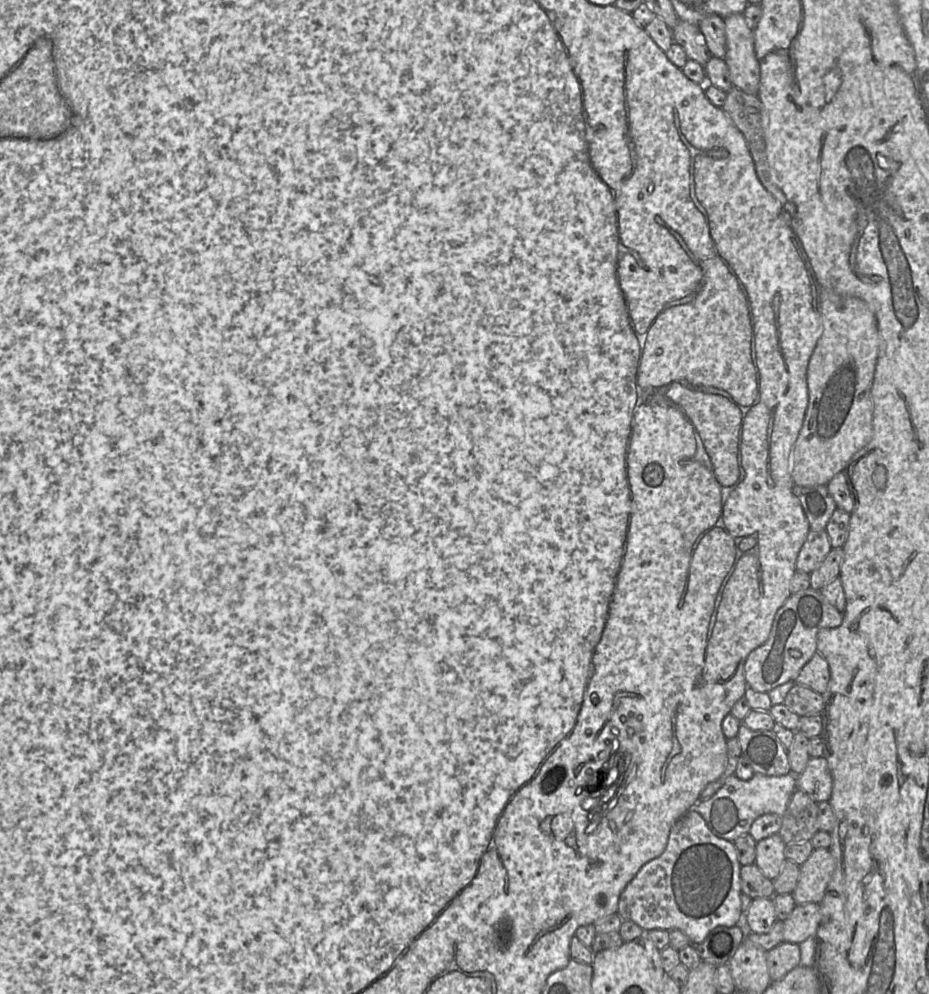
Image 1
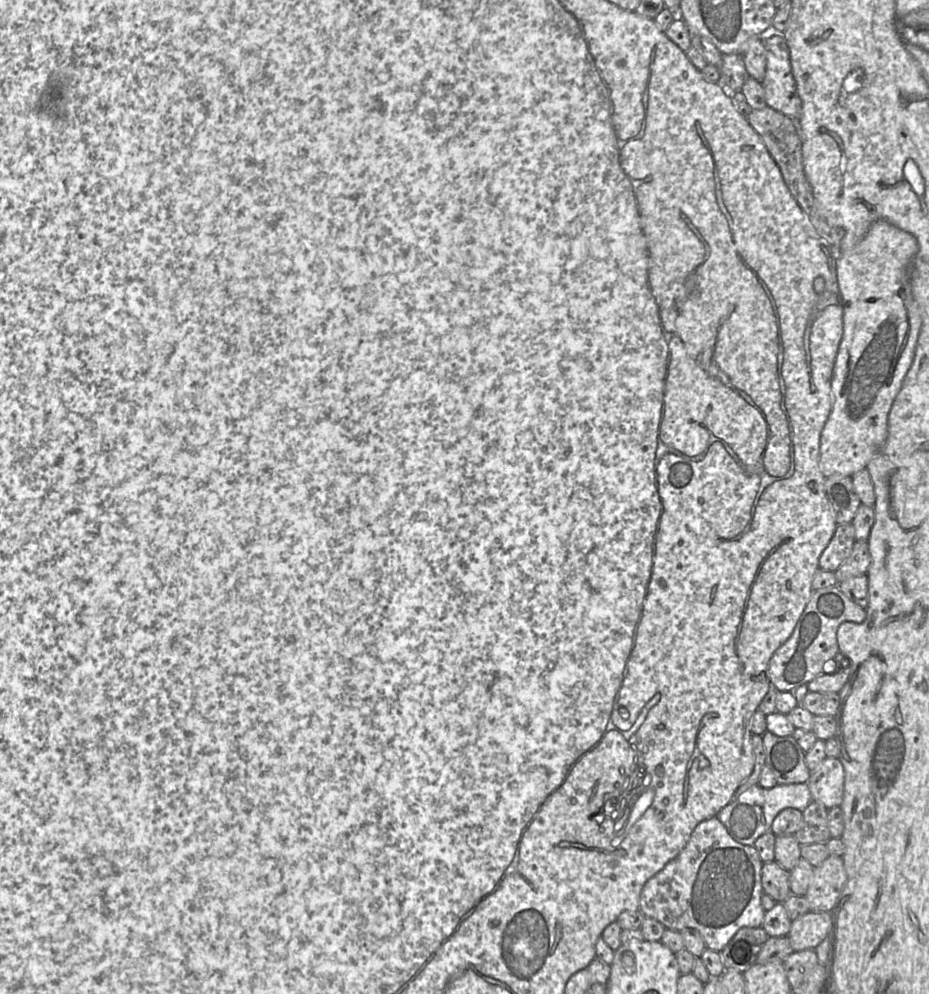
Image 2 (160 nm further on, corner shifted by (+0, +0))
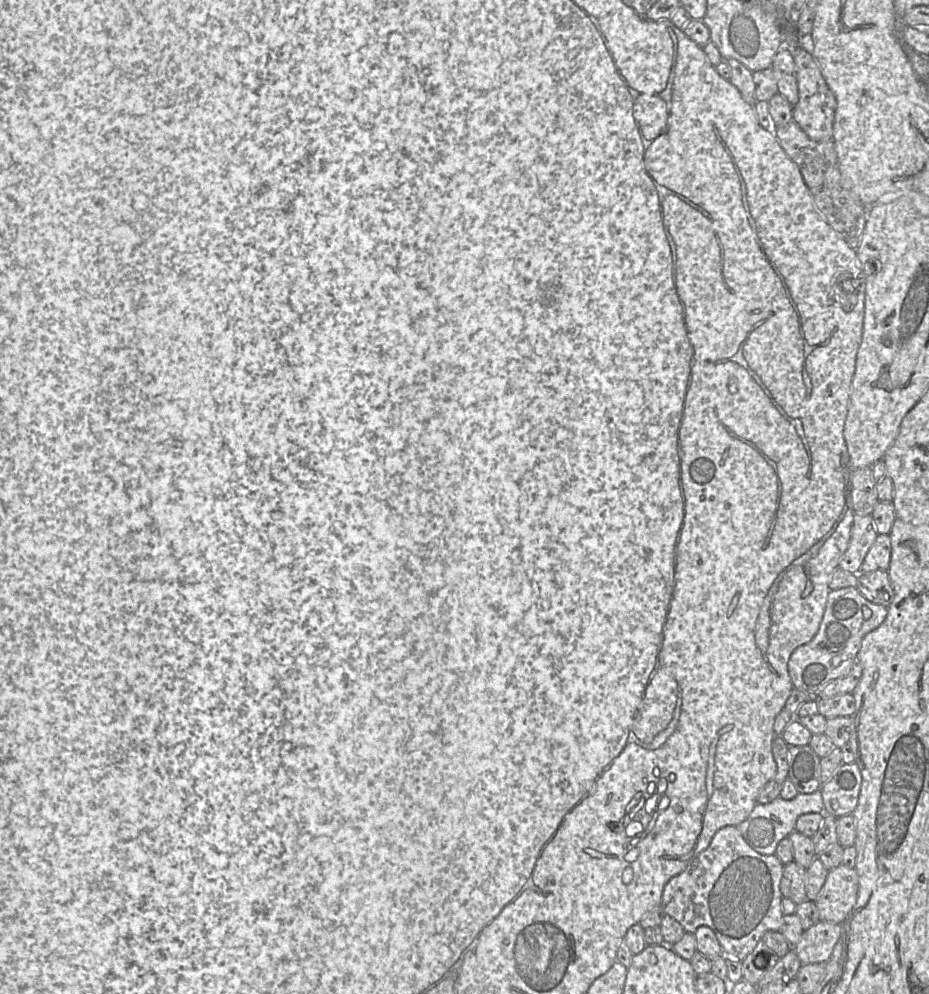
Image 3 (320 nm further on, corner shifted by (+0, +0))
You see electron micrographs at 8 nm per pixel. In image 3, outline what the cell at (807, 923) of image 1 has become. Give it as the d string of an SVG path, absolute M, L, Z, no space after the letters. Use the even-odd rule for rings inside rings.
M819 921L804 930L799 942L792 947L802 964L827 963L837 943L842 941L841 924Z

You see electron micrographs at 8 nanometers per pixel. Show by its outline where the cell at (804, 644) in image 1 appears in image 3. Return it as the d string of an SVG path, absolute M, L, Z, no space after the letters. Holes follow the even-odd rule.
M857 587L831 590L818 632L813 639L796 648L788 661L788 672L794 688L818 693L830 681L847 675L857 657L863 638L886 619L888 608L875 604Z

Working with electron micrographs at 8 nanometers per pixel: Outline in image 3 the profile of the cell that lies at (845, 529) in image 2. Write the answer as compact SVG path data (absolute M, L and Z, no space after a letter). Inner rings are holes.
M855 514L849 546L840 560L839 569L864 574L860 572L862 563L878 535L871 514Z

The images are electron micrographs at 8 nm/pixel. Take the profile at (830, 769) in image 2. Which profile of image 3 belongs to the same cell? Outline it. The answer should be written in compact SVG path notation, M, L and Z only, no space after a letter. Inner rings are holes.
M842 763L820 791L825 812L836 818L853 813L858 804L862 775L856 763Z

